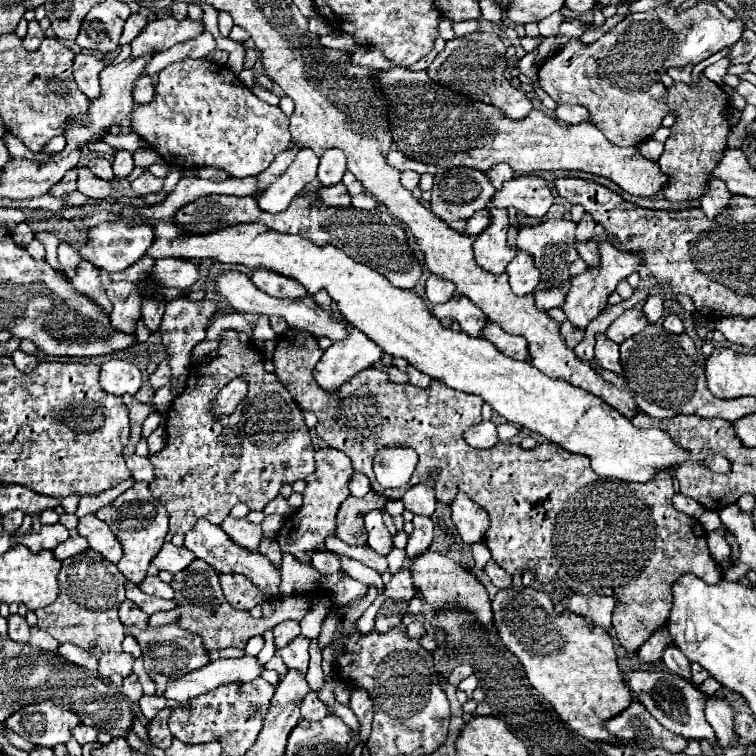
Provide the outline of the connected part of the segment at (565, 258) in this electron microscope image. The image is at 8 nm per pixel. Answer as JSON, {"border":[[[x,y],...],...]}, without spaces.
{"border":[[[548,219],[548,221],[542,221],[540,225],[524,225],[518,229],[516,249],[528,251],[534,257],[536,267],[542,273],[542,279],[558,285],[558,283],[570,279],[570,273],[568,273],[570,263],[580,259],[576,247],[574,247],[574,243],[576,243],[574,231],[576,231],[576,223],[566,221],[566,219]]]}

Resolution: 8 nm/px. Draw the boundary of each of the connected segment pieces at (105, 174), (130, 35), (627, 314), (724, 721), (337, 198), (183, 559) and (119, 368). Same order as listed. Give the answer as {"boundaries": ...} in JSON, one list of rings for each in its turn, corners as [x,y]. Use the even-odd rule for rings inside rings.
{"boundaries":[[[[94,157],[94,159],[90,159],[88,169],[90,169],[94,175],[102,177],[102,179],[112,179],[112,177],[114,177],[114,173],[112,173],[112,163],[110,163],[108,159],[104,159],[104,157]]],[[[140,11],[140,13],[132,13],[124,25],[124,31],[122,31],[122,37],[120,37],[120,45],[126,45],[130,43],[132,39],[136,39],[136,35],[144,29],[144,25],[148,21],[152,21],[156,15],[152,15],[150,11]]],[[[632,307],[628,311],[624,311],[606,331],[606,335],[614,341],[614,343],[622,343],[628,337],[644,331],[648,327],[648,319],[644,315],[644,311],[640,307]]],[[[708,699],[706,703],[706,717],[708,723],[712,725],[718,745],[722,749],[732,749],[738,747],[738,737],[734,733],[734,715],[735,709],[732,709],[726,701],[716,701]]],[[[342,183],[332,185],[332,187],[322,187],[322,189],[318,189],[318,195],[330,207],[348,207],[350,199],[352,199]]],[[[166,543],[152,559],[152,565],[156,565],[158,569],[166,569],[170,573],[178,573],[186,569],[192,563],[192,559],[194,555],[186,547],[176,547],[172,543]]],[[[112,359],[102,365],[100,385],[112,395],[134,395],[142,385],[142,371],[124,359]]]]}

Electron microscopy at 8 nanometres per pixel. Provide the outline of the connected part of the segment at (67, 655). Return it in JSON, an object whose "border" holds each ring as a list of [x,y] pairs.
{"border":[[[64,643],[64,645],[60,645],[58,647],[58,653],[64,657],[64,659],[68,659],[70,663],[76,663],[76,665],[80,665],[80,667],[86,667],[86,669],[98,669],[98,659],[92,655],[92,653],[88,653],[88,651],[84,651],[84,649],[80,649],[78,645],[72,645],[72,643]]]}

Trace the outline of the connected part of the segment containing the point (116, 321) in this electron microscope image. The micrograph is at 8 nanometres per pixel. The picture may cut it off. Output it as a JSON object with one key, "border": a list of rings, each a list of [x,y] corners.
{"border":[[[122,281],[122,283],[108,285],[106,293],[108,299],[112,301],[112,313],[110,313],[112,327],[124,333],[134,333],[136,321],[140,317],[140,305],[142,305],[138,287]]]}

